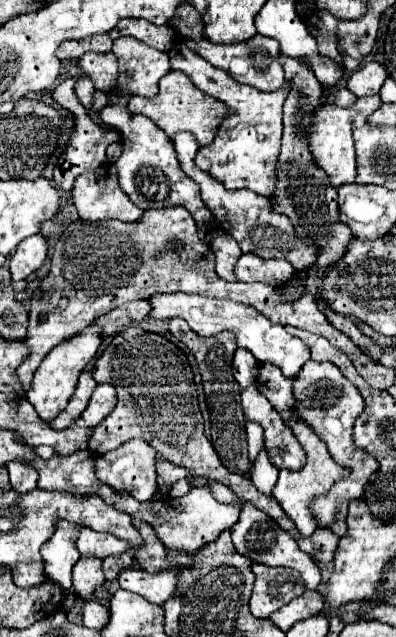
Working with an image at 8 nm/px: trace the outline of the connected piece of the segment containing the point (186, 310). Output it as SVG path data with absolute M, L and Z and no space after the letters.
M157 293L155 297L149 297L149 303L151 303L149 317L153 317L153 319L175 319L175 317L185 319L189 323L189 327L199 335L209 337L209 335L217 335L221 331L233 331L237 337L237 347L251 351L259 363L277 365L285 377L297 377L297 373L309 359L309 347L301 339L287 335L287 331L281 325L269 321L261 311L257 311L249 305L233 303L229 299L209 299L209 297L187 295L187 293L169 293L169 295Z

